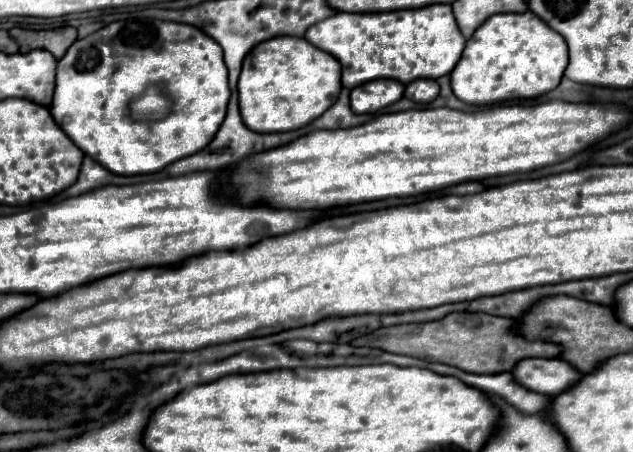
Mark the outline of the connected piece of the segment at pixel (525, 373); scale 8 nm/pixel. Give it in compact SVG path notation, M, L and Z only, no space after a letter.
M522 359L510 373L518 385L542 395L558 395L582 377L562 359Z

